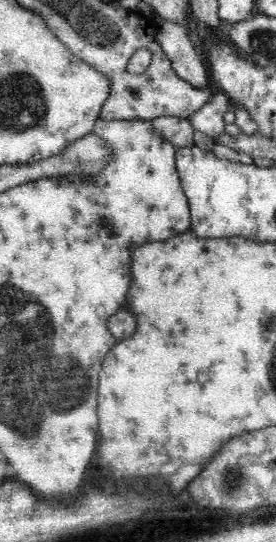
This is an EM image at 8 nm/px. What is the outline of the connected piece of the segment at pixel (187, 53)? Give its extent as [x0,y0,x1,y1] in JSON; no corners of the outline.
[154,22,210,88]

